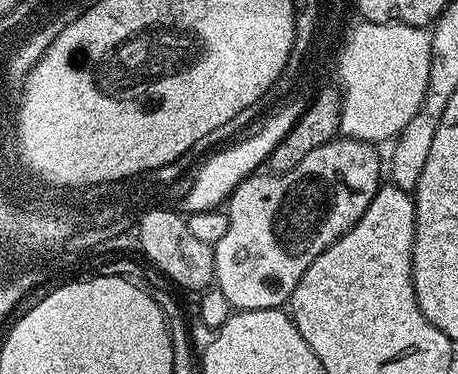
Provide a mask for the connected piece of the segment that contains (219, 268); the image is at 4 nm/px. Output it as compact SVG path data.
M338 136L333 141L323 144L319 148L315 148L315 152L308 154L304 160L299 160L299 164L295 164L295 168L291 168L291 172L283 172L282 174L254 172L238 184L227 199L227 213L229 216L227 233L223 235L223 240L219 240L213 246L213 277L215 279L215 286L216 289L223 292L223 295L227 298L234 311L271 310L284 307L288 303L289 297L293 295L295 288L299 284L299 280L303 276L303 272L307 272L307 268L325 249L331 244L335 244L335 240L339 240L339 236L343 236L361 219L363 212L367 212L367 204L371 204L371 200L377 195L378 190L381 189L383 185L383 179L381 179L381 174L383 178L383 158L377 155L377 150L378 147L376 145L368 142Z

